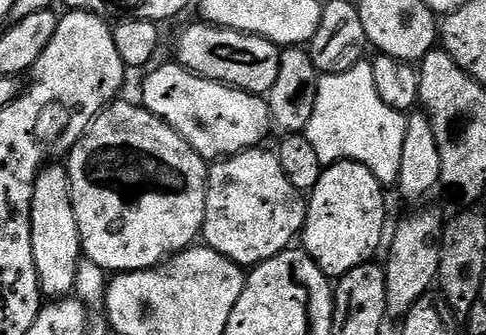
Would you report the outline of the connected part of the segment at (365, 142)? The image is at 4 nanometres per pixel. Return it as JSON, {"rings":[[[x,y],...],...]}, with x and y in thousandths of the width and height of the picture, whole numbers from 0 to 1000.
{"rings":[[[759,182],[733,188],[722,206],[714,206],[714,218],[689,218],[687,224],[660,224],[652,239],[652,287],[648,290],[648,337],[640,337],[640,361],[630,373],[623,400],[632,409],[632,421],[640,421],[640,433],[648,442],[648,460],[654,463],[663,493],[681,487],[704,487],[708,475],[714,481],[730,481],[739,493],[755,493],[755,504],[763,504],[763,516],[772,516],[772,528],[784,543],[786,558],[800,564],[811,555],[821,528],[821,493],[829,472],[829,409],[837,409],[837,352],[827,334],[805,325],[805,313],[788,304],[788,290],[780,290],[780,275],[772,266],[772,218],[767,215],[767,191]]]}

